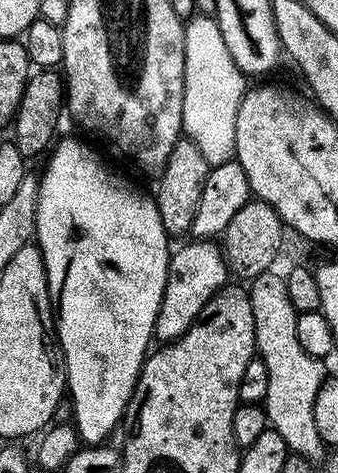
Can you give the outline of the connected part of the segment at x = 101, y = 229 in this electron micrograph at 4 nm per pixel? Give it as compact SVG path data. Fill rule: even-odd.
M68 138L65 142L57 141L54 149L47 155L48 167L44 174L39 175L40 195L38 196L38 212L36 213L35 241L38 243L46 272L49 276L64 274L64 283L58 290L58 317L56 320L56 334L60 337L60 347L64 353L64 365L66 367L66 394L73 402L73 419L77 434L81 443L100 444L115 426L121 425L124 412L128 409L128 401L136 387L136 381L140 375L140 369L144 366L144 359L150 353L150 347L154 342L156 333L156 317L162 304L162 292L166 288L166 276L168 275L168 259L170 257L170 235L164 230L162 216L158 216L158 208L151 197L148 198L140 190L135 190L120 174L115 174L90 147L84 142L75 142Z

